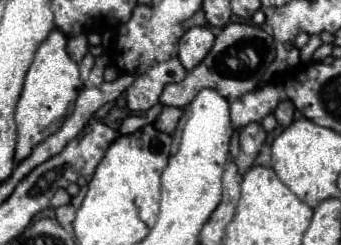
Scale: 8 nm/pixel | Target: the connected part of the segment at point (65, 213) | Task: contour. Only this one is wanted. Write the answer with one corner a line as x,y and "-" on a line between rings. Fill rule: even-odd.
67,204
67,206
59,206
57,210
57,220
65,226
65,224
71,224
75,220
75,206
73,204

